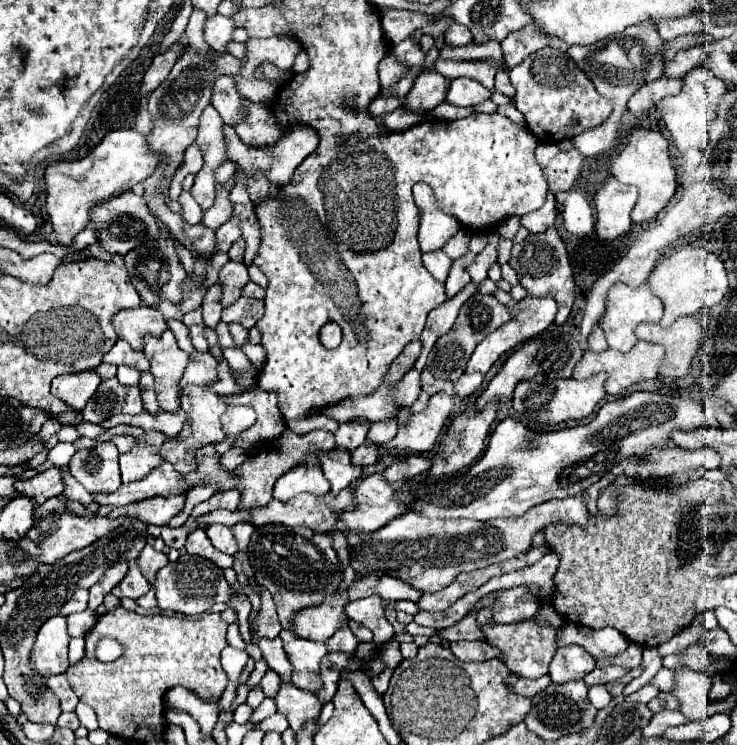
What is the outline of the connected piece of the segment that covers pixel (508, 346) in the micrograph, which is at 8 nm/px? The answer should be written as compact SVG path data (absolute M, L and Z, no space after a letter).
M527 296L525 300L517 302L517 304L511 308L511 314L517 316L517 318L513 318L511 322L503 324L501 328L497 328L493 334L489 334L489 336L475 348L471 360L469 360L467 368L465 368L467 374L471 374L471 372L487 374L487 372L491 370L491 366L493 366L507 350L513 350L513 348L517 348L519 344L523 344L523 342L531 340L533 336L541 334L543 330L547 330L547 328L553 324L553 320L555 320L557 302L555 302L553 298L531 298L531 296Z

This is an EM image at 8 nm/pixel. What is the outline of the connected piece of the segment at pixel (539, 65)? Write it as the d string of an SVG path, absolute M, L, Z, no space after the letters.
M541 48L535 54L527 56L523 64L511 68L509 74L511 84L517 90L513 104L525 116L527 130L539 142L557 144L565 138L573 138L585 130L597 128L609 118L613 110L611 100L601 96L591 80L561 50Z

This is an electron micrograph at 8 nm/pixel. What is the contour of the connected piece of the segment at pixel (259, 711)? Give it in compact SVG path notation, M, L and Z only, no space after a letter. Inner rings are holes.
M265 698L265 700L255 708L255 712L253 712L253 716L251 716L249 722L259 722L259 720L263 720L263 718L275 714L275 712L277 712L275 700L273 700L273 698Z

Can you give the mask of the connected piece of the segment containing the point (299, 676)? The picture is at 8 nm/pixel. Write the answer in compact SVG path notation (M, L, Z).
M281 630L281 640L285 644L285 652L293 664L293 678L295 686L303 686L303 690L321 690L321 672L319 664L329 652L323 642L313 642L299 638L295 634L287 634L287 630Z

